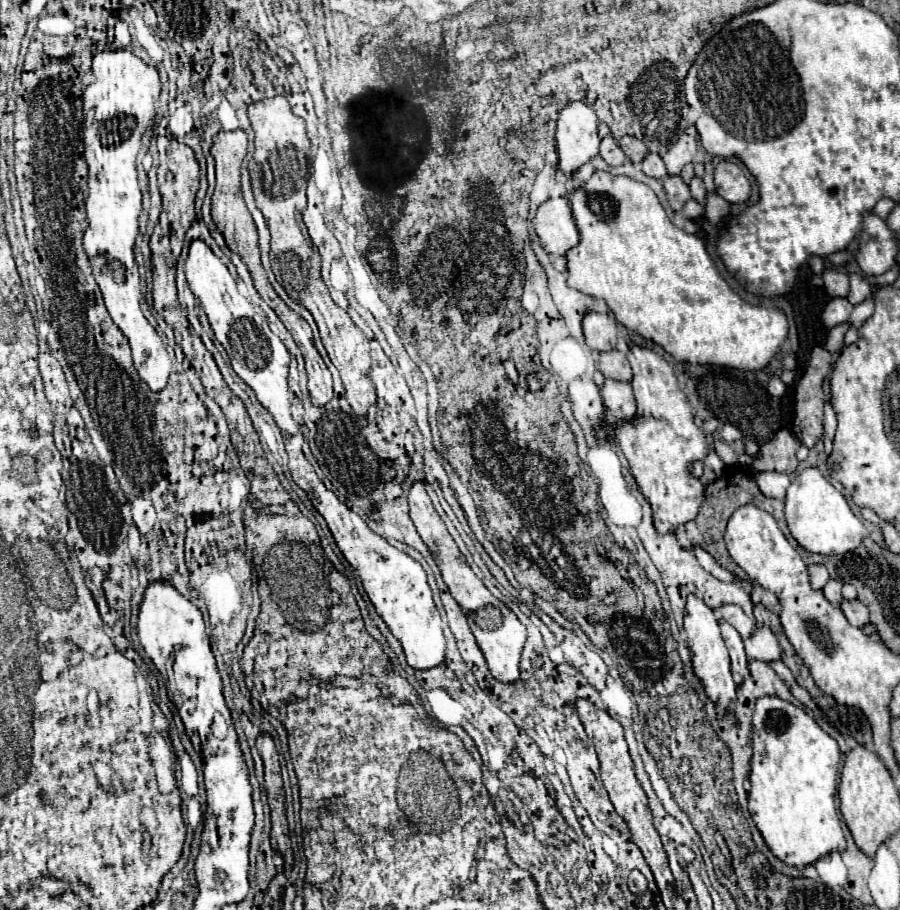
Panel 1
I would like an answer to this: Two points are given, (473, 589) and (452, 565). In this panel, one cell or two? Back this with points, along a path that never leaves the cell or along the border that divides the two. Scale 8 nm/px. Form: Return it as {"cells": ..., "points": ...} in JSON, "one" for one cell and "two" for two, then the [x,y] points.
{"cells":"one","points":[[467,574]]}

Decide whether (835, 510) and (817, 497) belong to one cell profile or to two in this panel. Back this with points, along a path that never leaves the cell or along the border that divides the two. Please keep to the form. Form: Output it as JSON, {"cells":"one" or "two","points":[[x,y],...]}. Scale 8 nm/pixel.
{"cells":"one","points":[[822,508]]}

